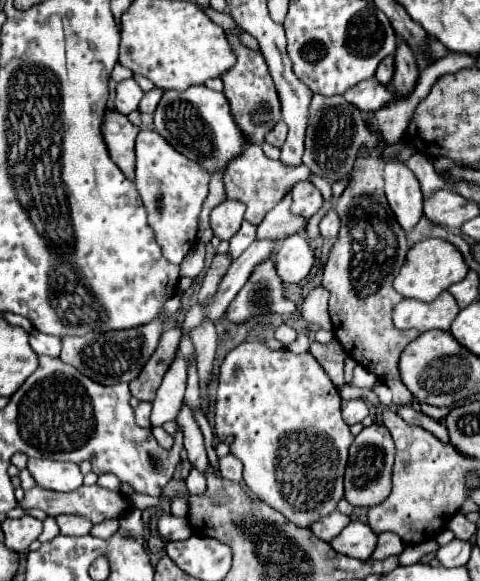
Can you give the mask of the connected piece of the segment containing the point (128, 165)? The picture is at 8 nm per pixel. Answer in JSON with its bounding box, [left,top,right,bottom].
[102,110,138,178]

